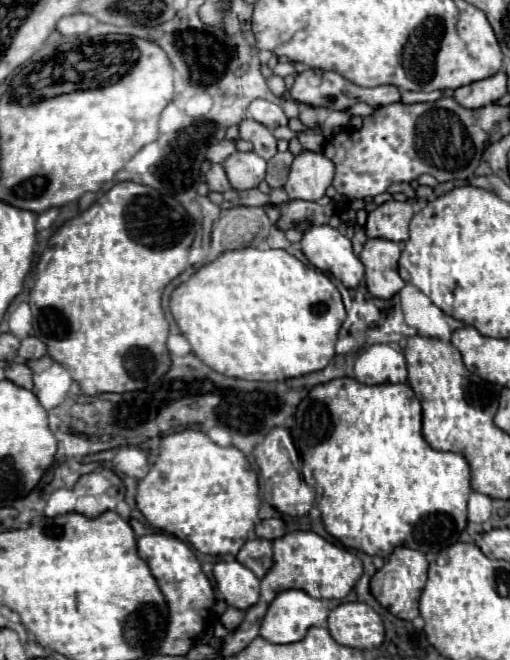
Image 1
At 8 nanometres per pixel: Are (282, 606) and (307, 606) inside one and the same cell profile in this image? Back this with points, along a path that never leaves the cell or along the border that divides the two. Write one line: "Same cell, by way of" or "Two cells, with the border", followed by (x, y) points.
Same cell, by way of (295, 600)

